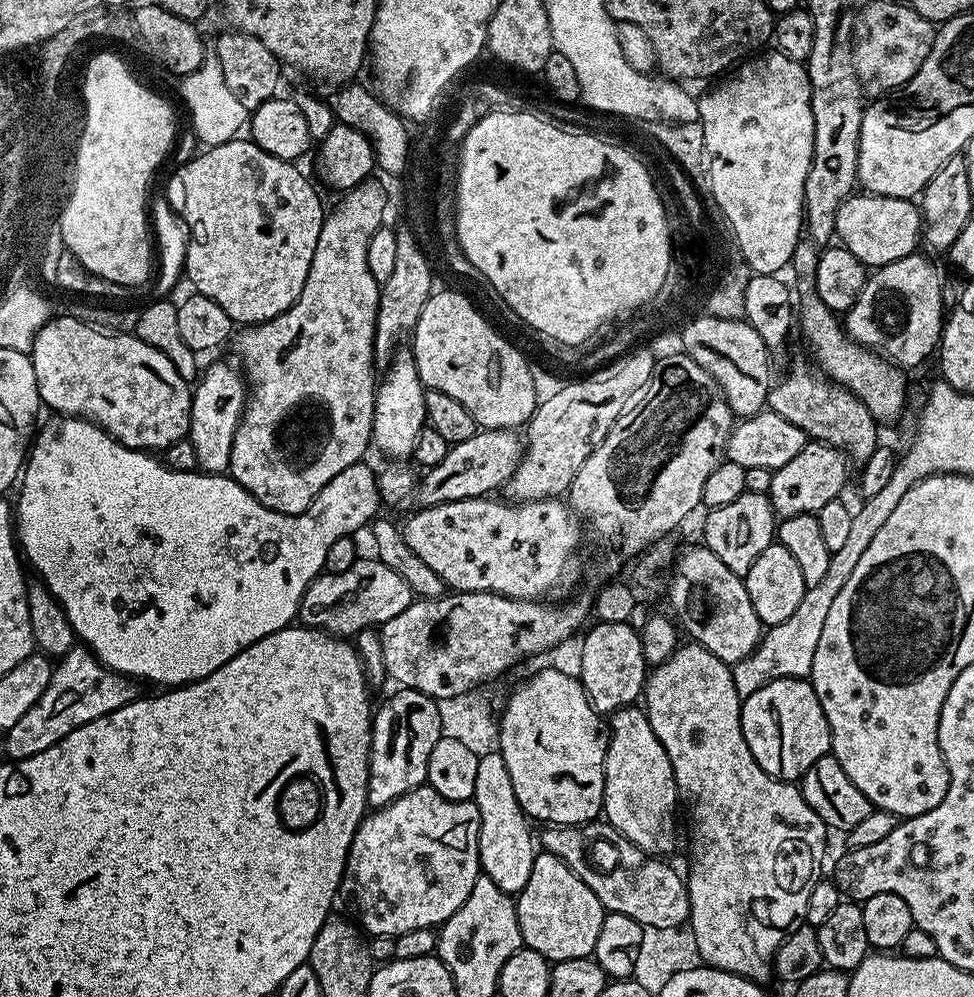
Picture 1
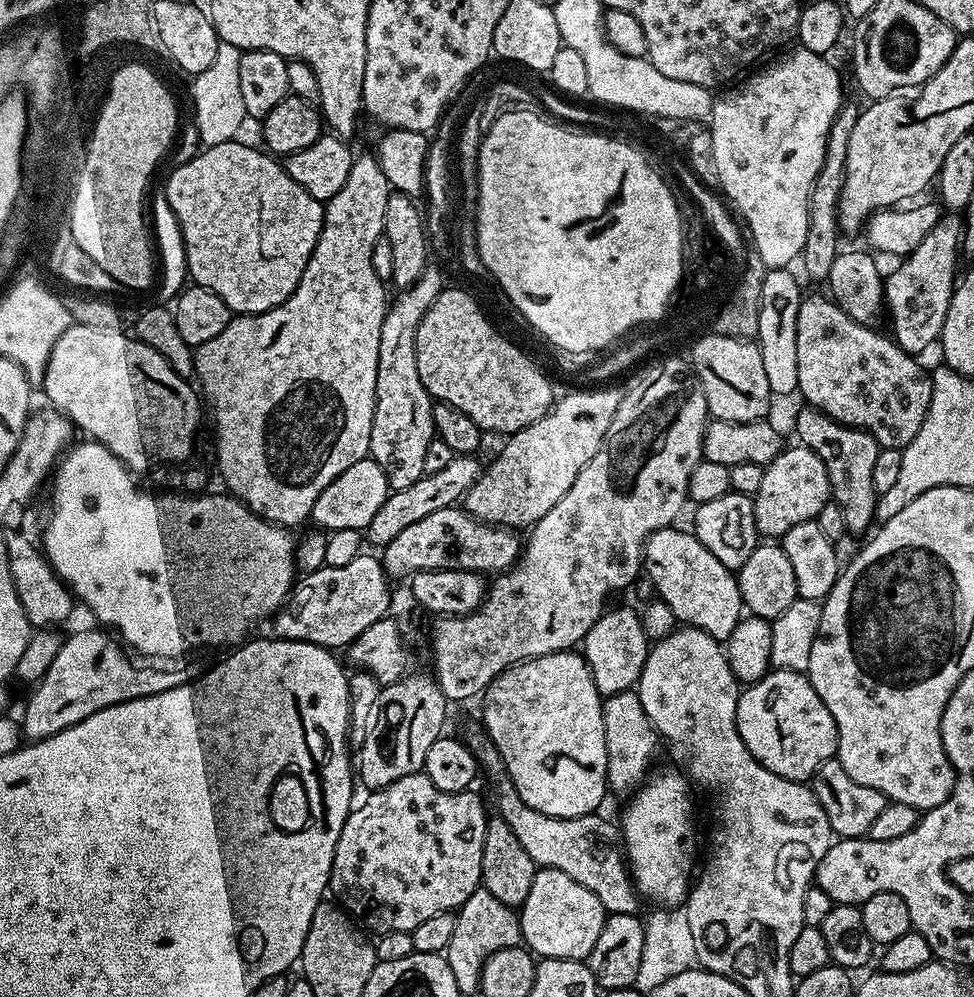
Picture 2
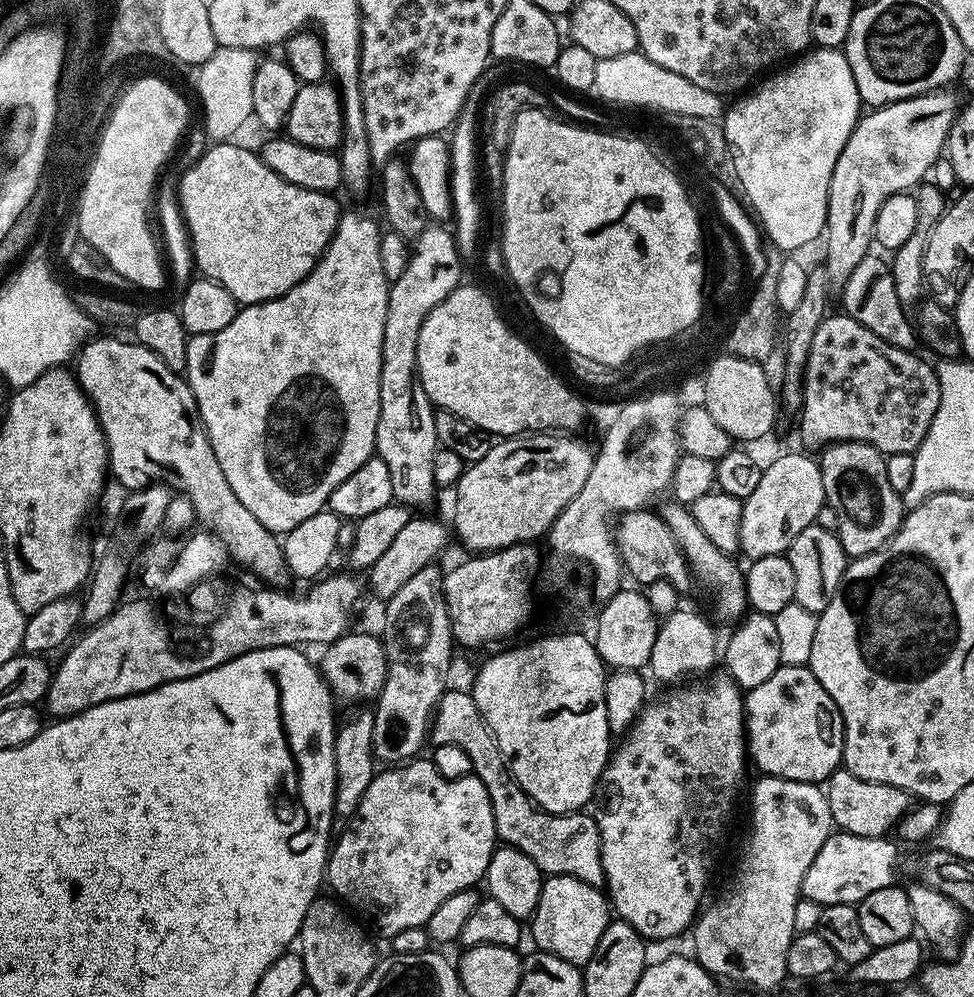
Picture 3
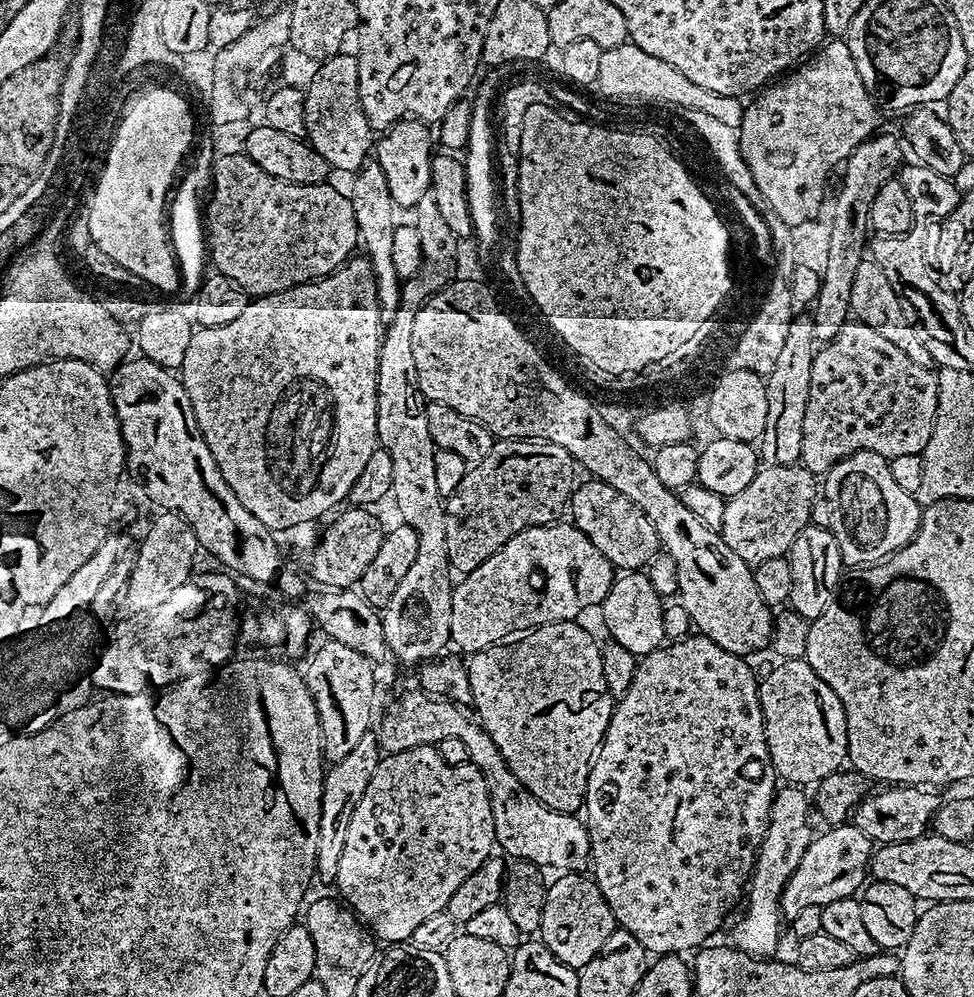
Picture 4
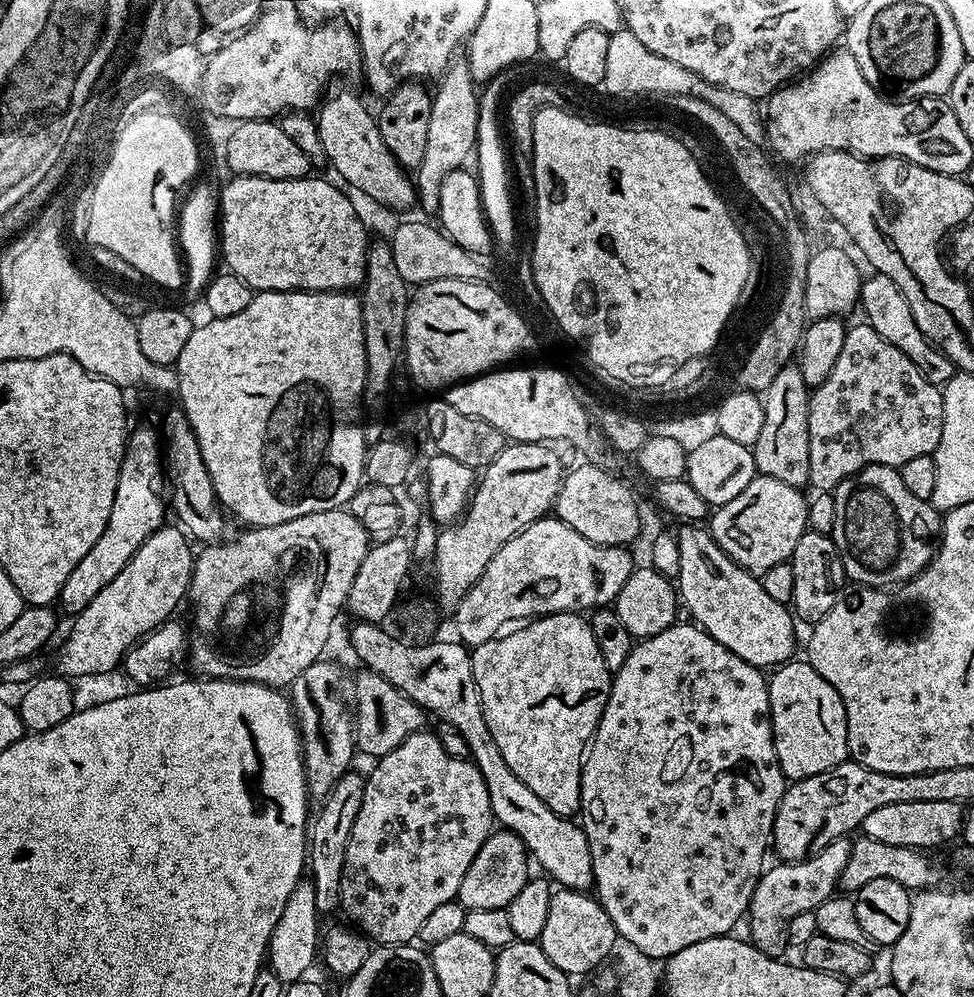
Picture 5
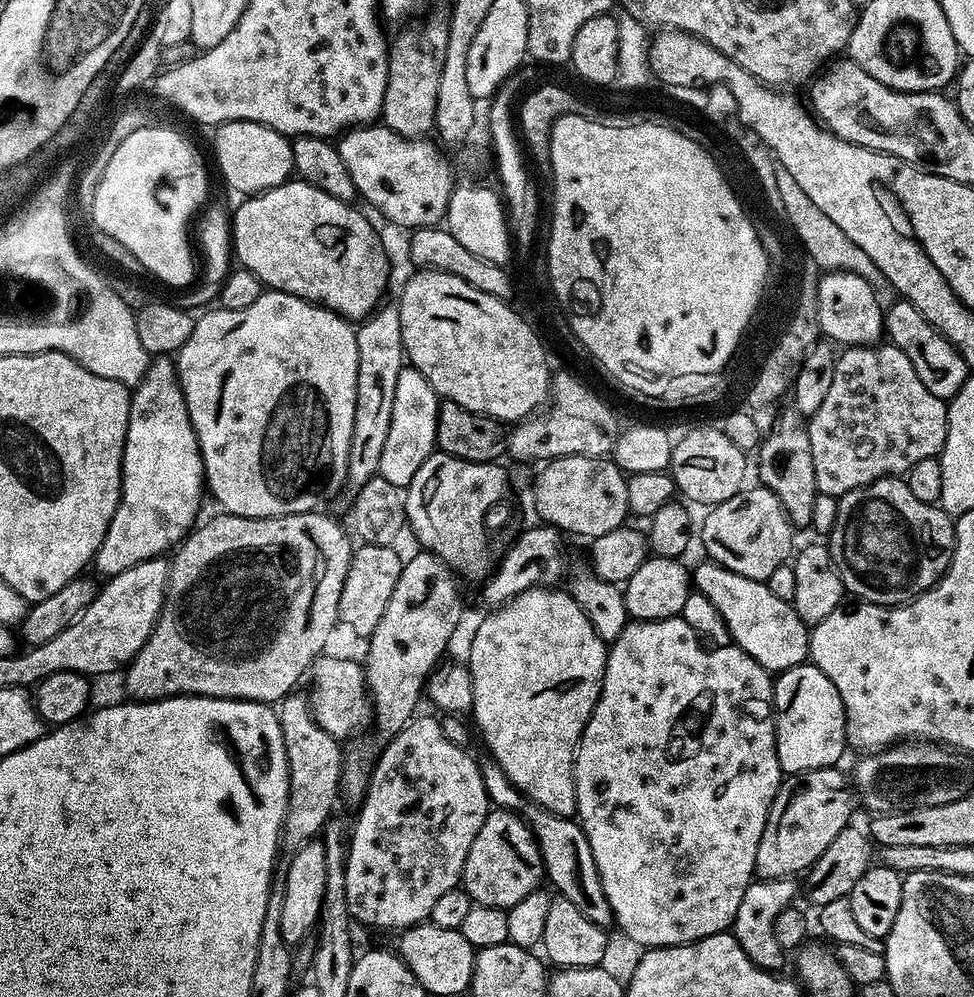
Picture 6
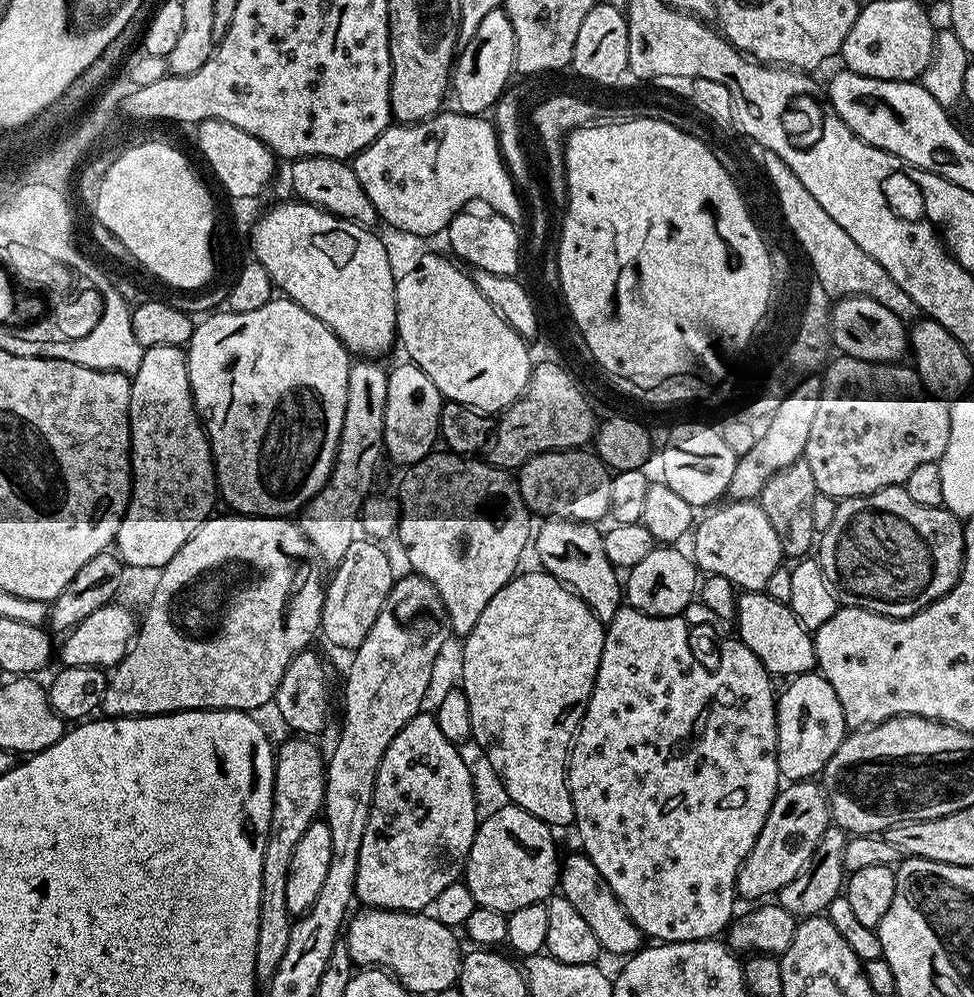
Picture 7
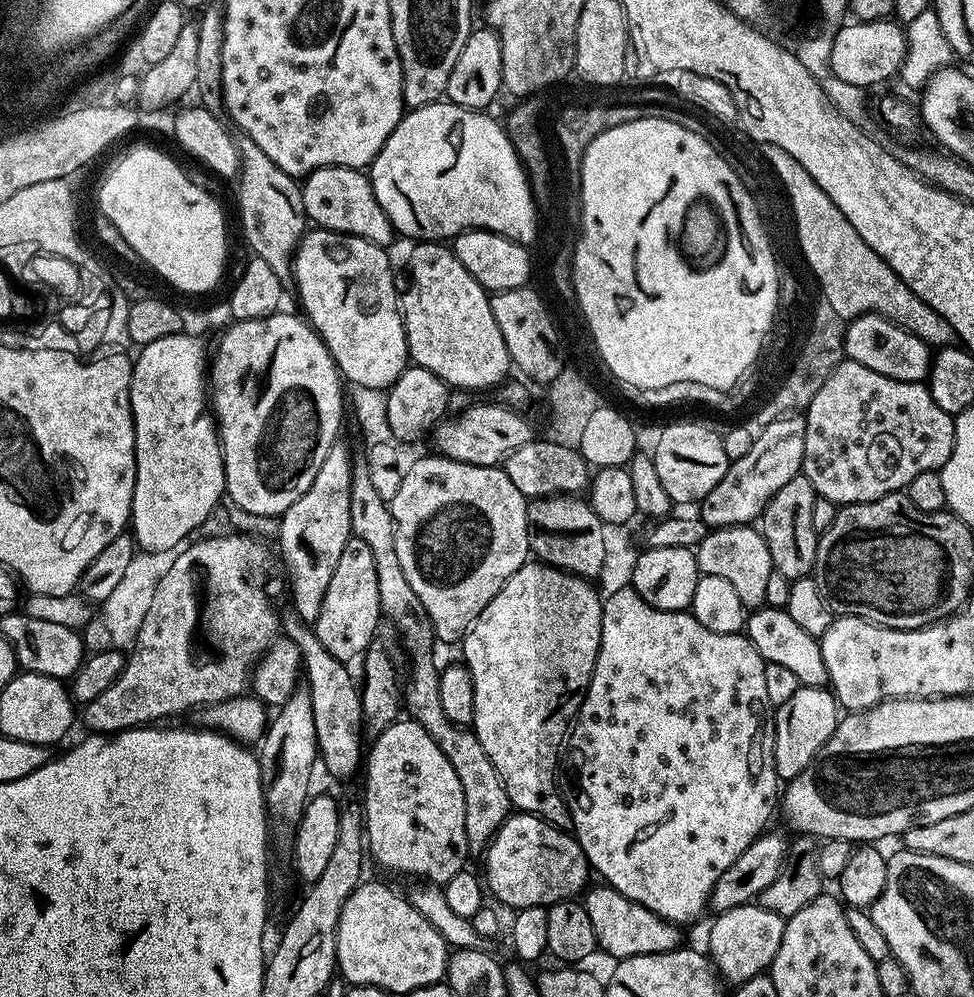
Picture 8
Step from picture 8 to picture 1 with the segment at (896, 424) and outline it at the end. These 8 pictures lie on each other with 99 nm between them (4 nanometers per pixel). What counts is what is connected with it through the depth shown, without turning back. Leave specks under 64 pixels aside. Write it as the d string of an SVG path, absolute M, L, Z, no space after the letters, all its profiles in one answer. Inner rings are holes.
M802 238L796 243L790 268L791 271L796 271L797 276L794 292L798 297L798 332L804 335L804 340L812 351L811 359L819 371L836 384L850 390L850 394L857 396L862 406L870 410L870 414L877 422L892 420L903 410L904 403L908 400L905 369L879 356L877 352L852 343L852 339L844 330L841 317L830 311L826 302L822 302L822 298L818 298L816 293L816 267L819 257L817 245L811 240Z

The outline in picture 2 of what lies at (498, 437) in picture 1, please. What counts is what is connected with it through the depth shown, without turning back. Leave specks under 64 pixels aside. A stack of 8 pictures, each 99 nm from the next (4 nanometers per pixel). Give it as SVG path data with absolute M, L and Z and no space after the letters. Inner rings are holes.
M472 454L453 455L450 466L445 466L435 474L418 478L418 482L414 482L414 486L406 486L406 490L389 491L386 502L382 502L382 510L378 510L378 514L370 518L366 529L367 539L369 536L377 546L389 544L394 542L394 538L398 538L398 534L402 534L402 530L406 530L406 526L427 518L434 514L434 510L446 510L459 505L482 471L482 464L476 459Z

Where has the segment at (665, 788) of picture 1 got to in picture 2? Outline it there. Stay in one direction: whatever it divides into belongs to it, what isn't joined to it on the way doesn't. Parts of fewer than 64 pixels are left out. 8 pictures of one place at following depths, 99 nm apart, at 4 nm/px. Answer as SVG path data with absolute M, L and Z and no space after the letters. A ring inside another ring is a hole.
M636 690L619 692L604 700L602 726L606 734L606 770L608 787L614 793L631 793L640 787L653 767L652 759L656 756L658 735L651 720L642 708L642 701Z

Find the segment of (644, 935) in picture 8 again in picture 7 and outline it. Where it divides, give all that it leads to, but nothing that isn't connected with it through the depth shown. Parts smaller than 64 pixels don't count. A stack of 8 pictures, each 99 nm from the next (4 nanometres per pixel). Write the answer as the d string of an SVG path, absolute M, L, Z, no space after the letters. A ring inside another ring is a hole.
M576 850L569 856L567 853L563 857L558 888L570 902L570 906L574 906L574 910L578 910L578 914L582 914L582 919L590 926L590 930L594 930L594 938L598 938L603 951L614 952L625 958L640 951L642 947L640 928L626 914L619 898L608 889L606 878L602 878L602 874L598 874L598 870L583 851Z

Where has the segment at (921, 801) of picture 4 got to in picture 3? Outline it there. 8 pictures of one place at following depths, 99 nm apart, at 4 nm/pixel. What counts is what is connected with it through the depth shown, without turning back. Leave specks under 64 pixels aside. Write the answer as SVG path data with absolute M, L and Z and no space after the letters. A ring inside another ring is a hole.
M841 766L828 777L826 781L826 793L830 804L830 814L832 823L839 831L849 832L862 838L884 838L895 829L900 823L900 819L913 807L913 797L908 795L906 790L898 786L886 786L882 782L866 782L854 774L850 774L848 769Z

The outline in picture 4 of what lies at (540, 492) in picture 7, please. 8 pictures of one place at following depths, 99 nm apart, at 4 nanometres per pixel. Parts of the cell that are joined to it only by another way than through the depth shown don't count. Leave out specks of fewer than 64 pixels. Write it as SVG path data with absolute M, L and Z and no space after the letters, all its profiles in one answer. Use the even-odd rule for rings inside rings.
M588 478L573 491L570 501L571 523L575 524L602 554L612 563L616 570L644 570L661 551L658 534L654 534L654 526L650 526L650 518L626 498L626 494L618 494L614 486L595 478Z

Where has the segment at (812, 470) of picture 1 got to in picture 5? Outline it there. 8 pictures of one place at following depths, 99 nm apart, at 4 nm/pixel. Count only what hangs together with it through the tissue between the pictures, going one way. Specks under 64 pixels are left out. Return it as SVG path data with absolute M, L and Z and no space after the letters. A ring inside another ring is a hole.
M758 474L738 498L719 505L711 513L710 531L714 542L722 546L735 564L753 574L763 574L770 566L791 561L798 538L809 531L809 497L804 494L801 489L786 486L786 482L778 482L778 478Z

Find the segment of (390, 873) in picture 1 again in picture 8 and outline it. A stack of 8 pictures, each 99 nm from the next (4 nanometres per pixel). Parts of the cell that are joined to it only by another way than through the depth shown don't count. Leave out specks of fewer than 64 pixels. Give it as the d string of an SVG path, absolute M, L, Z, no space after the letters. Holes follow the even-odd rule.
M398 718L387 724L381 732L375 733L376 741L366 752L364 774L364 827L366 829L366 848L384 868L392 872L405 872L408 876L420 876L421 881L437 886L444 885L454 874L465 871L464 859L470 856L466 842L466 818L462 782L450 766L450 758L442 754L438 742L426 734L417 720Z

